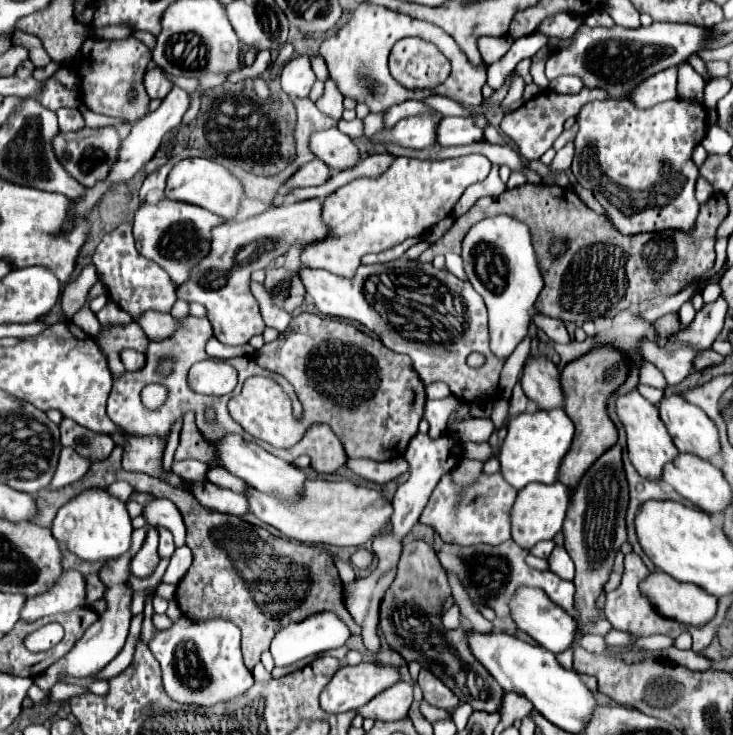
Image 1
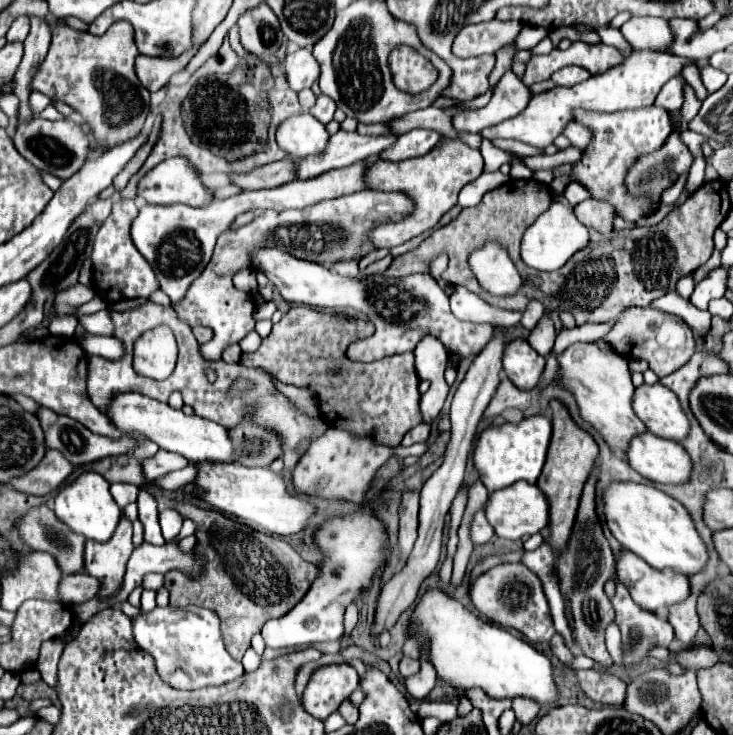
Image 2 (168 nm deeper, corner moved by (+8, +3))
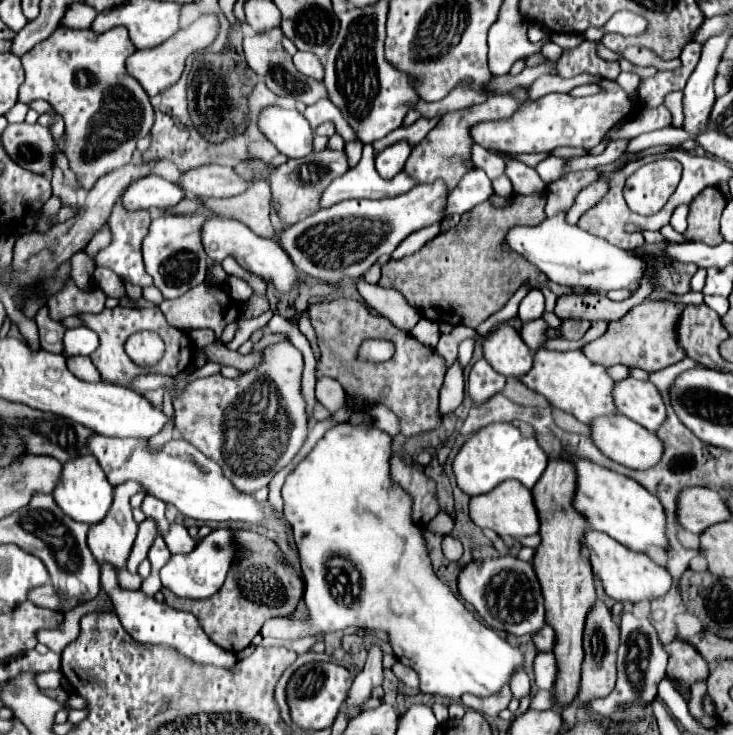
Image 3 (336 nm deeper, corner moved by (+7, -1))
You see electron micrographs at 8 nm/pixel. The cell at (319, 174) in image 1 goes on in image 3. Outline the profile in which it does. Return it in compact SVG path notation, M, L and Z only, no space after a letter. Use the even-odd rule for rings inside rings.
M197 166L181 174L177 186L185 190L187 194L195 194L201 198L227 198L243 194L249 184L245 180L239 180L237 174L233 174L227 166Z

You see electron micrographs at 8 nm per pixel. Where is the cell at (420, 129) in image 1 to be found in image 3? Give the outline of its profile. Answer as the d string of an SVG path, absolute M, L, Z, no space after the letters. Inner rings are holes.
M323 150L319 154L309 154L297 160L287 160L281 166L273 168L271 164L263 160L245 160L233 166L233 170L249 184L257 180L267 180L271 186L271 196L273 196L273 208L277 216L283 220L285 226L291 226L299 220L305 220L313 212L319 210L319 198L321 192L339 176L347 172L347 156L345 152L333 152L333 150Z

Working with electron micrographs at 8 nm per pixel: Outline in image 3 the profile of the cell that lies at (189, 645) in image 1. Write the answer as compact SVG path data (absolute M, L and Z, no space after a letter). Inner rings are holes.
M101 564L101 588L109 596L109 600L113 604L113 610L119 616L121 624L125 626L125 630L135 640L149 642L149 644L169 644L169 646L177 648L177 652L181 652L183 656L187 656L195 662L203 662L203 664L227 666L229 668L237 662L233 652L219 648L217 644L213 644L209 640L209 636L205 636L203 628L199 626L199 622L193 614L183 612L183 610L173 610L165 602L157 602L155 598L149 598L143 590L125 590L125 588L121 588L119 580L117 580L117 568L113 568L111 564Z

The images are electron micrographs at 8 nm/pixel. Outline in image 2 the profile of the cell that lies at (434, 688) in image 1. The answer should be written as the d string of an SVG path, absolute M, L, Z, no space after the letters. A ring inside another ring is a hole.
M402 658L400 660L400 674L404 678L410 678L410 676L416 676L420 672L420 662L418 660L412 660L412 658Z

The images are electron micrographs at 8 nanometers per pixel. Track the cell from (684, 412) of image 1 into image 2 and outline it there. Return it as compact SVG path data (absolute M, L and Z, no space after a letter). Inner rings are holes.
M640 386L634 396L634 408L646 428L660 438L682 442L690 434L690 420L678 396L666 386Z

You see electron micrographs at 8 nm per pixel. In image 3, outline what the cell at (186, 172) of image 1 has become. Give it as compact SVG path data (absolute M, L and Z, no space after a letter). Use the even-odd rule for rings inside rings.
M149 174L145 178L129 184L121 194L121 204L125 210L141 210L141 208L169 208L185 198L185 192L177 188L177 184Z

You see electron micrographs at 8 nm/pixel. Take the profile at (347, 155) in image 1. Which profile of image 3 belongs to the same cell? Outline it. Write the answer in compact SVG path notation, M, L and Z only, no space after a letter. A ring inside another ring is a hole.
M279 104L265 106L259 114L257 126L265 138L269 138L287 158L301 158L311 154L311 126L295 108L283 108Z

